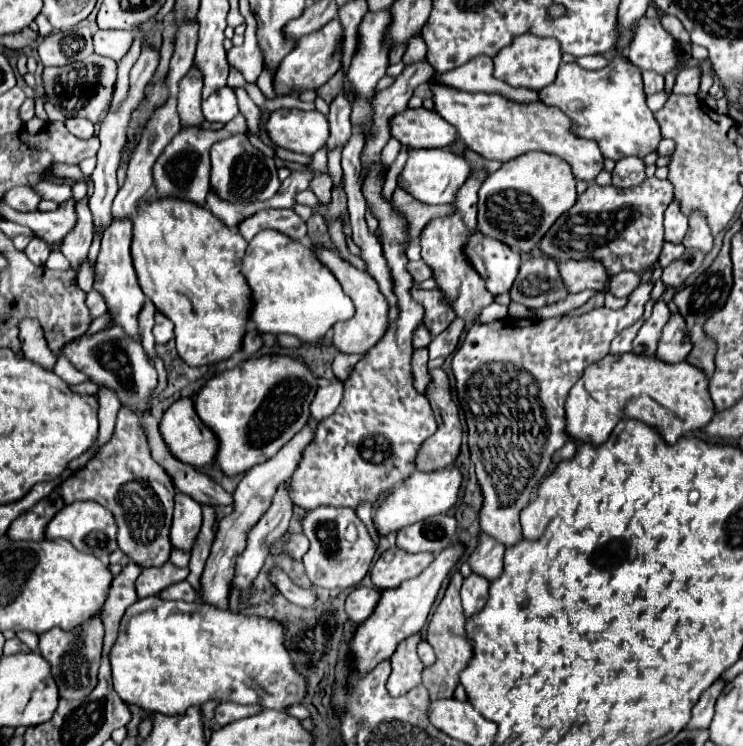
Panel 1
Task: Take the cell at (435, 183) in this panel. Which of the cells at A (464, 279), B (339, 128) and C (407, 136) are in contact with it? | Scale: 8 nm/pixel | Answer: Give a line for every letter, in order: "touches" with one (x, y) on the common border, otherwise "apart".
A: touches (460, 185)
B: apart
C: touches (427, 147)

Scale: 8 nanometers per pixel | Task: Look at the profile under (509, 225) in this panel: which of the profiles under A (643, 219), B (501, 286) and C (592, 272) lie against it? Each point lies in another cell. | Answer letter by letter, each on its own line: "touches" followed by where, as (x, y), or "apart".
A: touches (555, 222)
B: touches (500, 241)
C: apart

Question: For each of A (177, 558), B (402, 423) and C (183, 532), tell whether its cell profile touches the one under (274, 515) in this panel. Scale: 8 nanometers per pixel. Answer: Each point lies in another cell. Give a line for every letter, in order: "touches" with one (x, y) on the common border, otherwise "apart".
A: apart
B: touches (290, 495)
C: apart

